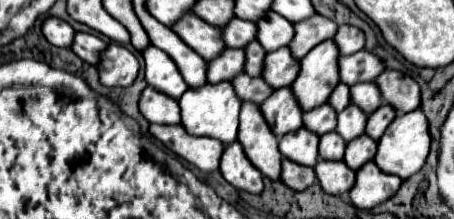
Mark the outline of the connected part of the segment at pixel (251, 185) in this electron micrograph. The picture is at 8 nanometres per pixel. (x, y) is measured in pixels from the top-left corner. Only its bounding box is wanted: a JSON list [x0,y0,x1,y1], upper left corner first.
[219,142,263,194]

